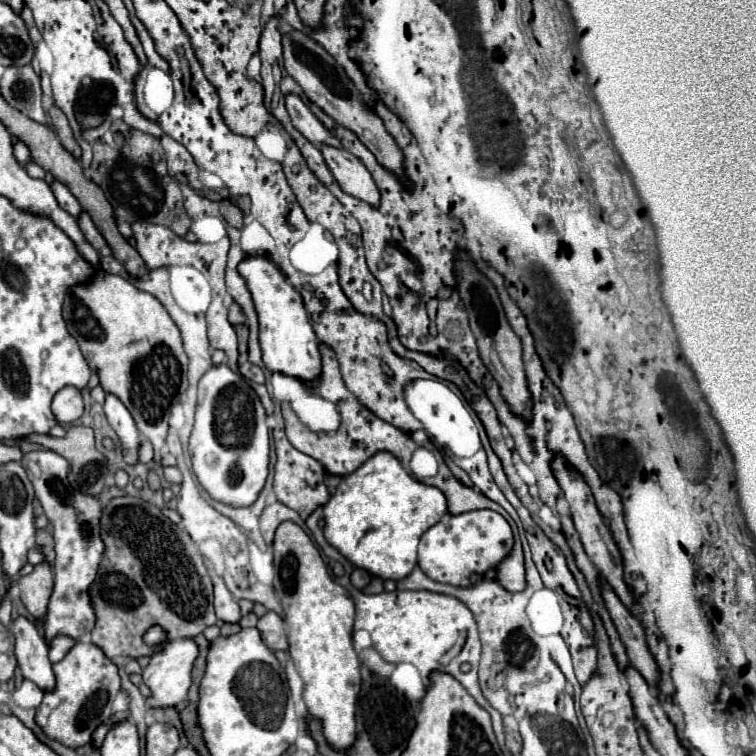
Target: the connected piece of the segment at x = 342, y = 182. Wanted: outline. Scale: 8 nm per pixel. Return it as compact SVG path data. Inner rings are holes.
M321 145L321 153L323 153L325 163L331 169L333 177L337 179L339 187L345 193L349 193L373 207L379 205L379 201L381 201L379 189L377 189L371 173L365 169L365 165L353 153L349 153L347 149L335 149L329 145Z

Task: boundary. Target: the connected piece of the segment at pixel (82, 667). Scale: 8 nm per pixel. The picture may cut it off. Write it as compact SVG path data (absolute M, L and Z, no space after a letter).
M77 641L75 647L53 665L53 673L57 679L55 691L43 695L43 703L37 707L35 721L41 725L47 737L71 749L91 743L93 729L109 721L113 713L113 701L121 691L117 665L91 641Z

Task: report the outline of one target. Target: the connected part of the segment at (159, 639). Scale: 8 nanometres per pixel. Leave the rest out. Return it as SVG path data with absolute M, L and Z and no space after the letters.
M151 627L151 629L145 633L143 639L145 639L149 645L153 645L155 651L159 651L161 645L163 645L163 641L165 641L165 633L163 633L159 627Z

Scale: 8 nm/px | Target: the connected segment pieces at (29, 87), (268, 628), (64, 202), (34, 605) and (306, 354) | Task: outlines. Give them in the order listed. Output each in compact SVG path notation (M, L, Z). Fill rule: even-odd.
M31 65L27 67L7 67L1 79L1 95L17 111L25 113L37 123L47 123L45 109L41 105L41 85L39 77Z
M269 611L265 613L259 623L257 623L257 629L261 633L261 639L265 641L265 645L271 649L271 651L277 651L277 649L285 649L287 647L287 641L285 641L285 627L283 627L283 619Z
M53 181L53 183L51 183L51 191L53 191L53 195L55 195L59 207L65 209L69 215L73 215L73 217L77 219L79 213L81 213L81 205L79 205L77 199L71 195L71 191L69 191L61 181Z
M41 561L39 565L35 565L33 573L19 577L17 585L21 589L21 601L27 607L27 611L33 613L35 619L41 619L47 609L47 601L51 597L51 591L53 591L51 565L47 561Z
M249 255L239 265L241 277L253 295L259 315L259 341L263 349L263 363L271 373L283 373L301 381L317 381L321 375L321 355L317 337L309 325L307 311L299 291L281 275L269 257Z

